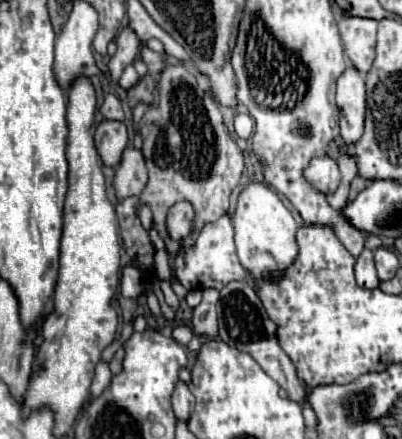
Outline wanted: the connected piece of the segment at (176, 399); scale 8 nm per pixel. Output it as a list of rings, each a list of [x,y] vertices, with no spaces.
[[[178,381],[176,389],[174,389],[172,407],[174,407],[174,413],[180,421],[188,421],[188,415],[192,411],[192,393],[190,393],[188,385],[182,381]]]

